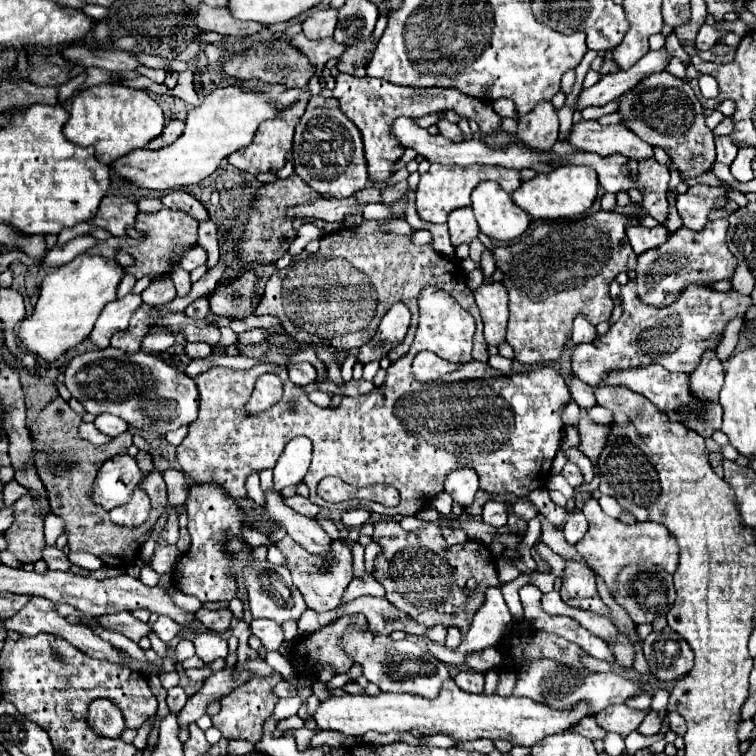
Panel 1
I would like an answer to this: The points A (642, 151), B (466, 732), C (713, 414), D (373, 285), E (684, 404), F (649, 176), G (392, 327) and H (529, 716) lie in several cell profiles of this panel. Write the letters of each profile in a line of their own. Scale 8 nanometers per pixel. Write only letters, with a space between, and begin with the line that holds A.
A
B H
C E
D
F
G

